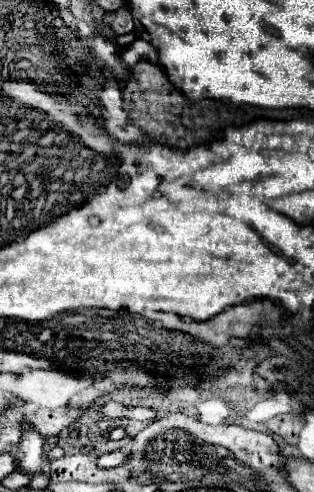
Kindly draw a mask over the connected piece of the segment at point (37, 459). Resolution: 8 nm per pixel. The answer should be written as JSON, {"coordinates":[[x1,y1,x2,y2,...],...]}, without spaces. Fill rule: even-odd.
{"coordinates":[[26,426,22,440,18,444,18,464,20,470,30,476,34,476,40,470,50,474,50,466,42,456,42,436,32,426]]}

